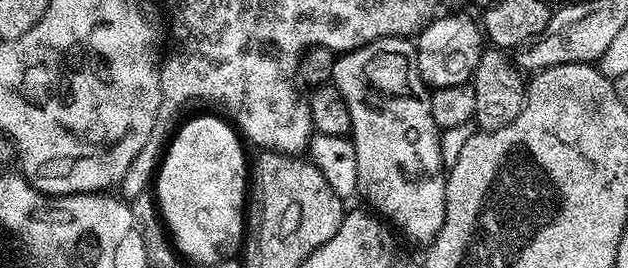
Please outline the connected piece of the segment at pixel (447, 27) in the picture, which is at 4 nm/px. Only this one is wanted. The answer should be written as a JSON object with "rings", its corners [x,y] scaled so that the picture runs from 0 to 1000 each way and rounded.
{"rings":[[[704,60],[682,90],[662,134],[669,291],[686,332],[744,310],[753,287],[771,190],[771,123],[763,78],[748,60]]]}

